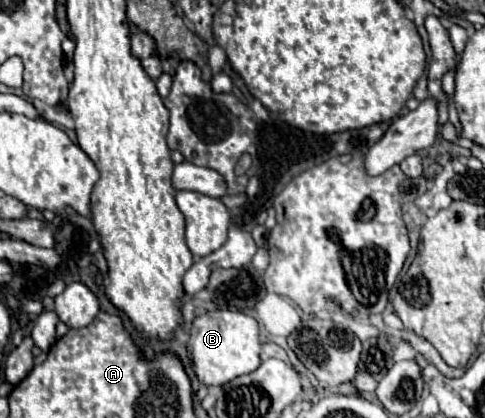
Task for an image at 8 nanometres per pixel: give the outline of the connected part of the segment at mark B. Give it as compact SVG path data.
M207 311L195 317L187 349L193 355L193 371L197 373L199 381L203 381L205 385L225 385L233 377L251 373L259 367L259 325L251 315L245 315L241 311Z

